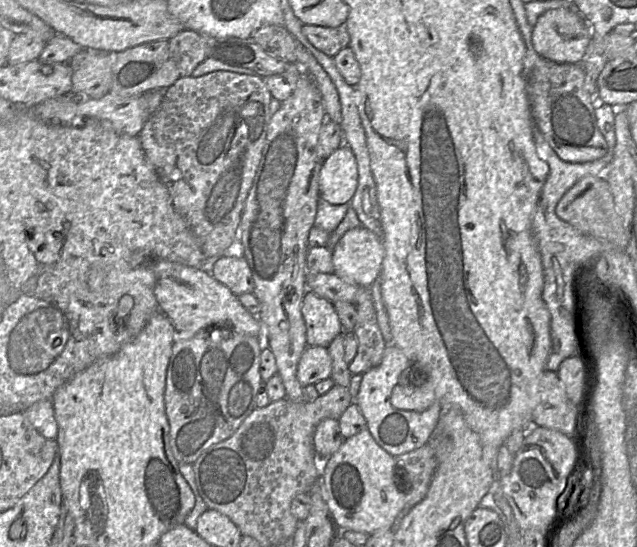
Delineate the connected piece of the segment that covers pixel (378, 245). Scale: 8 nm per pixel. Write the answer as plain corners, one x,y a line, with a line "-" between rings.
365,227
348,230
332,251
334,273
360,287
371,287
381,273
382,239

